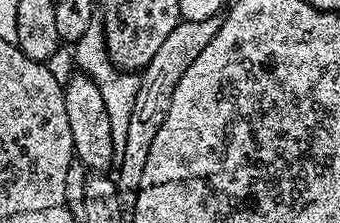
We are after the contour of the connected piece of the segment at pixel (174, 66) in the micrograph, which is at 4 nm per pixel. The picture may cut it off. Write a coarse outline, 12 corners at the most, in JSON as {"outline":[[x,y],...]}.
{"outline":[[221,17],[179,21],[140,71],[117,163],[133,207],[148,151],[180,76],[220,32]]}

